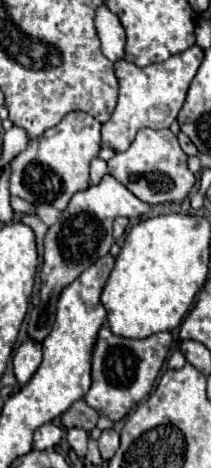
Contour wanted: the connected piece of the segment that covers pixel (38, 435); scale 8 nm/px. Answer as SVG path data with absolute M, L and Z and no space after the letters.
M45 423L41 425L37 431L35 431L35 437L33 437L33 447L35 449L49 449L49 447L55 447L63 437L63 429L55 423Z

